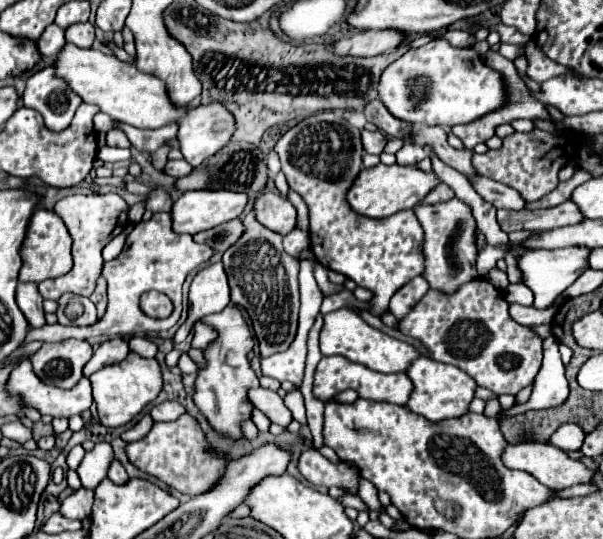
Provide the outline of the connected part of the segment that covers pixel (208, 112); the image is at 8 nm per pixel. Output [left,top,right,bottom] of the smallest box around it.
[56,44,236,166]

